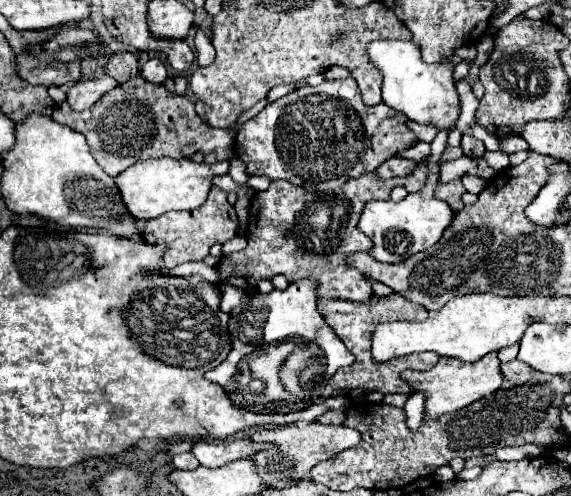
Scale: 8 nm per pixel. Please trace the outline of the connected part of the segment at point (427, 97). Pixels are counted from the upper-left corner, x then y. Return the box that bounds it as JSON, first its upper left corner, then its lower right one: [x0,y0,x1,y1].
[368,40,460,130]

